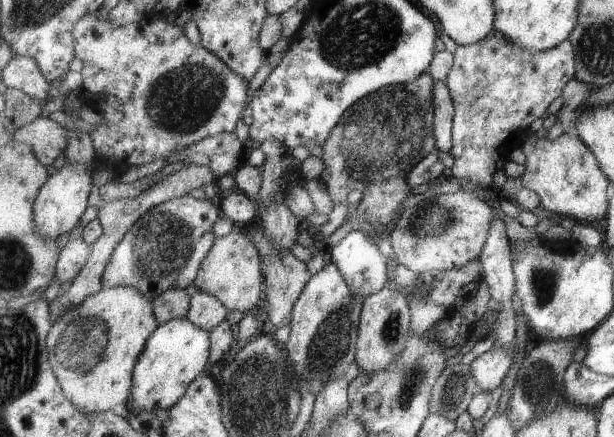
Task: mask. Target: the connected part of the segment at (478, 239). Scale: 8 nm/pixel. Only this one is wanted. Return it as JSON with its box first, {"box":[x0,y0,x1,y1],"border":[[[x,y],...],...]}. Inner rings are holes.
{"box":[390,187,494,275],"border":[[[461,187],[456,193],[439,195],[433,199],[420,201],[408,207],[401,214],[394,230],[390,233],[393,258],[396,263],[411,268],[419,275],[428,271],[449,271],[460,268],[480,258],[491,229],[494,209],[484,200],[480,200],[468,187]]]}

